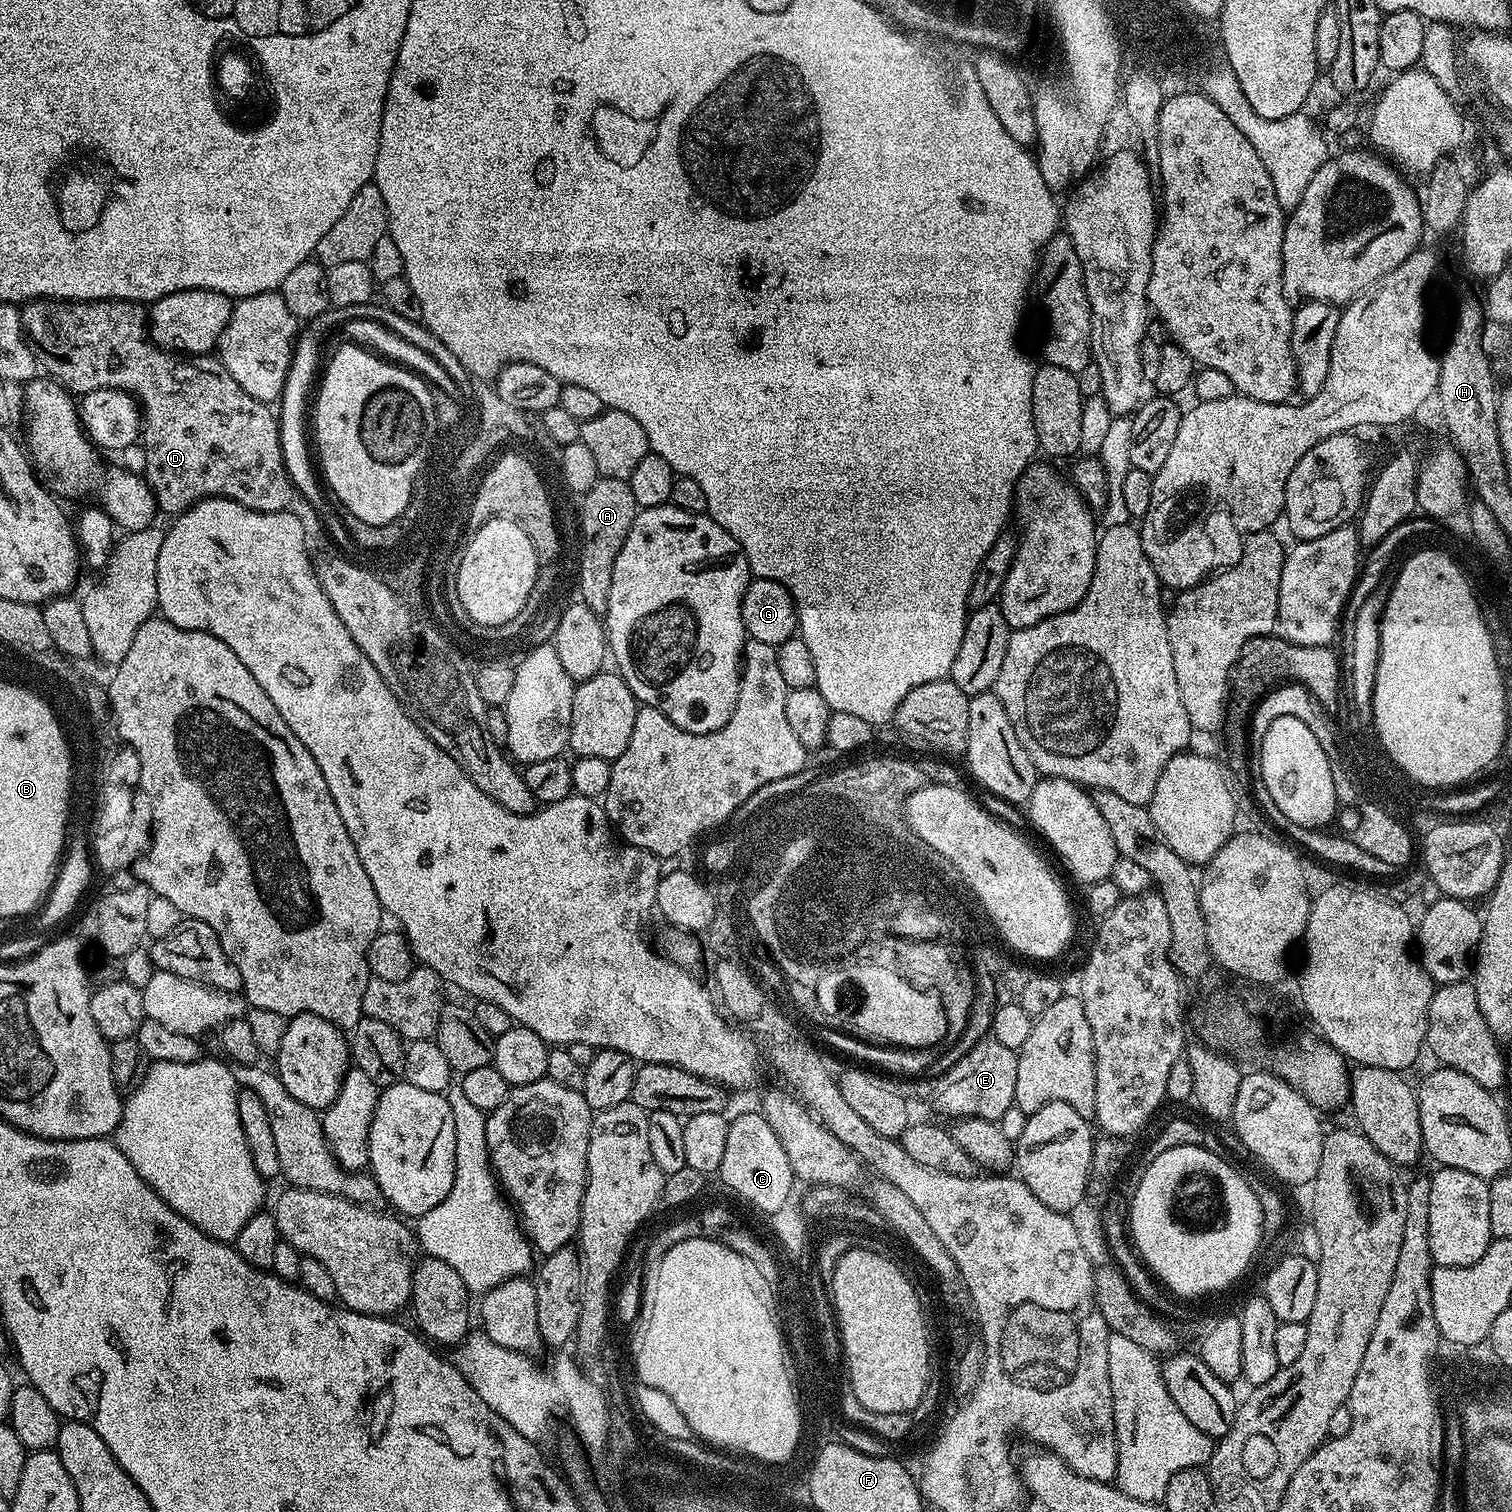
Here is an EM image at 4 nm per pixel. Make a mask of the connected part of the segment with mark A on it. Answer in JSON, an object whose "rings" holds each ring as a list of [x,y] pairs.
{"rings":[[[601,478],[592,488],[588,504],[583,507],[588,540],[584,553],[583,585],[578,589],[578,596],[586,607],[603,614],[608,608],[614,562],[618,558],[618,550],[622,550],[622,542],[626,542],[626,534],[630,534],[638,509],[634,502],[634,490],[630,490],[627,480]]]}

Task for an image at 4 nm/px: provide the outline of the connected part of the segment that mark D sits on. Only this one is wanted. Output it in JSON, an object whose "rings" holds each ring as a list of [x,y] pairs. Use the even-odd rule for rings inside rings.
{"rings":[[[29,300],[27,304],[20,308],[20,321],[24,327],[24,334],[27,337],[28,343],[32,347],[32,352],[36,356],[36,361],[39,367],[47,373],[51,379],[55,380],[57,384],[67,388],[69,392],[73,394],[83,394],[89,392],[90,390],[106,390],[107,388],[117,388],[123,392],[129,392],[131,396],[135,396],[137,404],[140,405],[140,411],[142,413],[142,445],[144,444],[144,469],[142,469],[142,475],[148,482],[148,489],[154,494],[156,499],[156,507],[161,513],[169,512],[169,517],[175,518],[180,515],[181,512],[186,512],[188,509],[193,508],[199,500],[207,500],[214,496],[221,496],[223,500],[233,500],[238,502],[242,506],[246,506],[250,510],[255,512],[283,512],[289,507],[288,504],[294,497],[294,485],[290,474],[288,473],[288,467],[284,461],[284,451],[282,450],[282,442],[280,441],[280,422],[277,413],[273,411],[269,405],[263,404],[261,400],[255,400],[250,398],[250,394],[246,394],[246,390],[242,390],[242,386],[238,386],[238,382],[234,382],[234,377],[230,375],[230,370],[226,370],[226,366],[222,366],[222,362],[215,355],[212,354],[196,354],[191,358],[180,358],[184,360],[177,359],[173,353],[169,352],[167,348],[159,348],[158,345],[153,342],[150,335],[150,329],[148,327],[148,312],[146,311],[145,305],[143,303],[134,300]]]}

